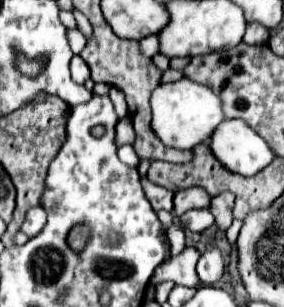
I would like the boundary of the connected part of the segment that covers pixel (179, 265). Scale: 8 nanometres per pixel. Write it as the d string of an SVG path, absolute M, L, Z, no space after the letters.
M184 248L182 254L172 256L170 260L165 259L156 267L150 284L156 286L163 281L172 281L176 285L195 288L199 282L196 272L198 256L200 252L196 248Z

